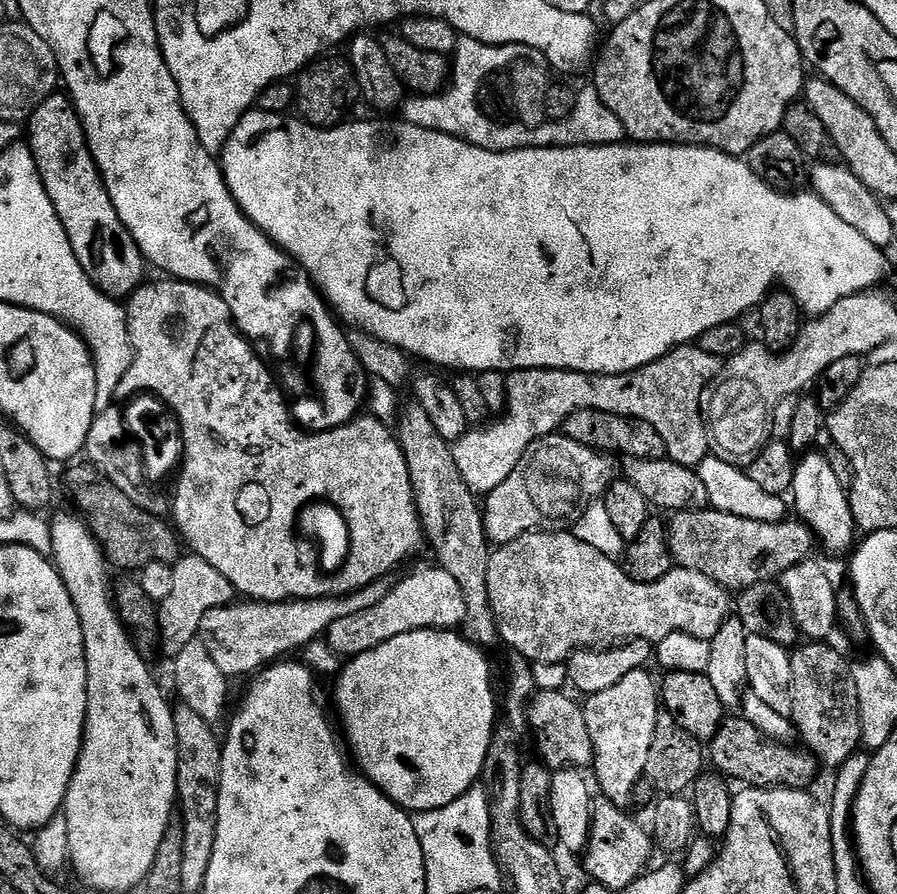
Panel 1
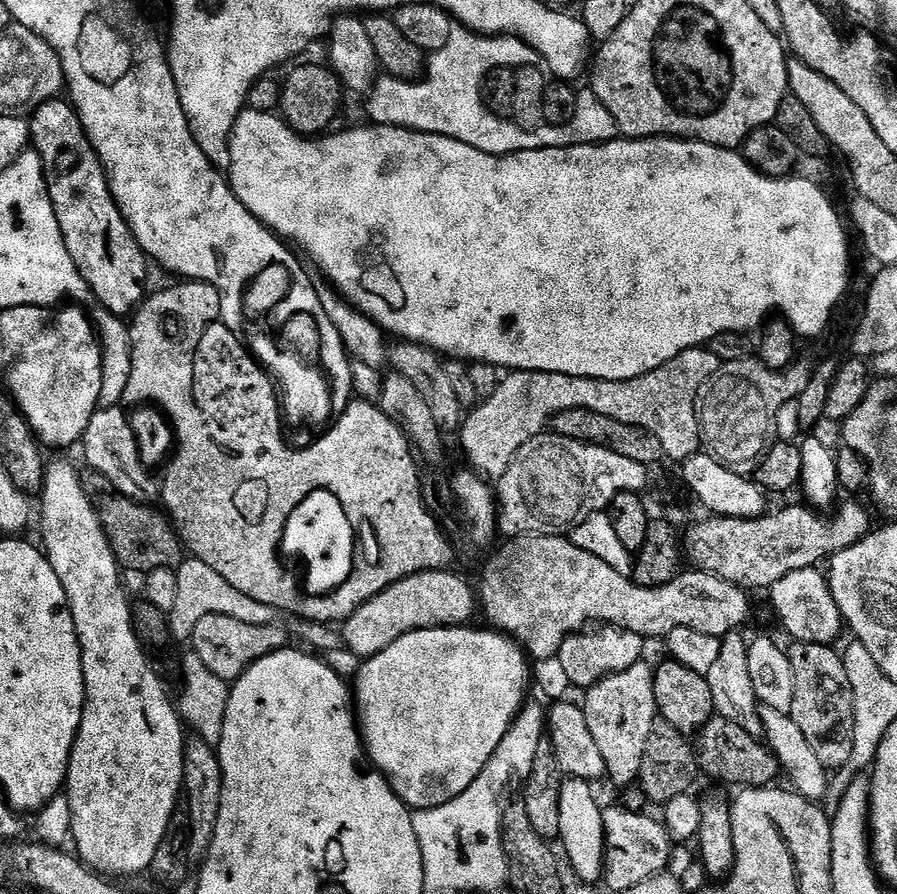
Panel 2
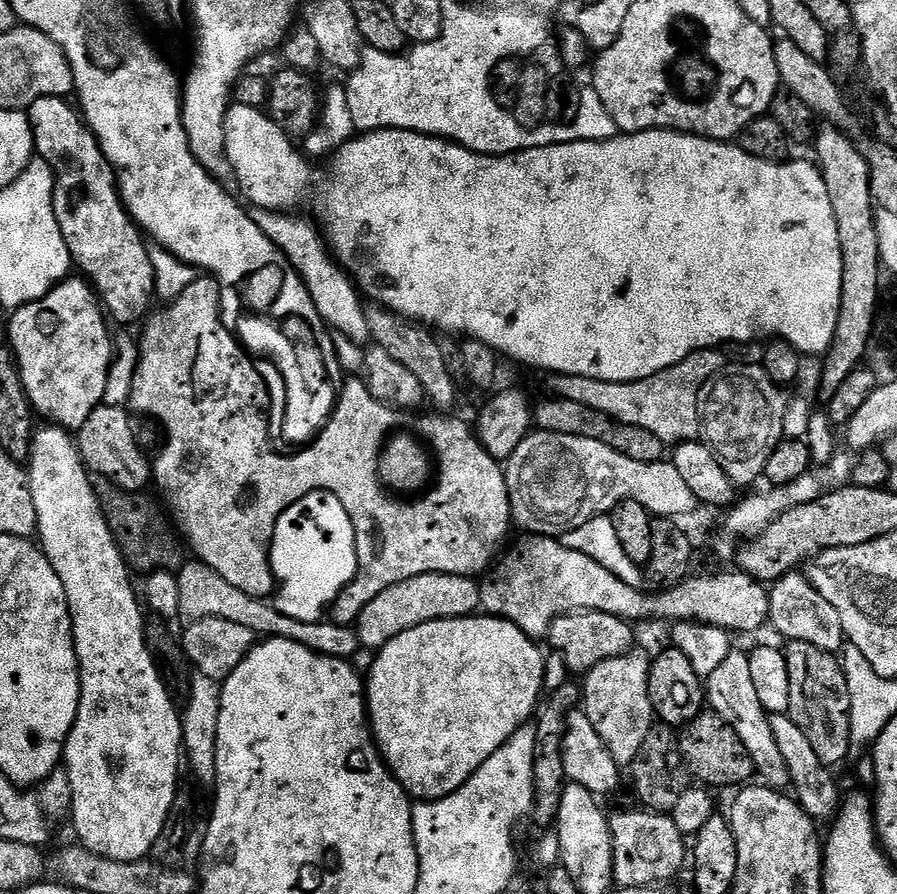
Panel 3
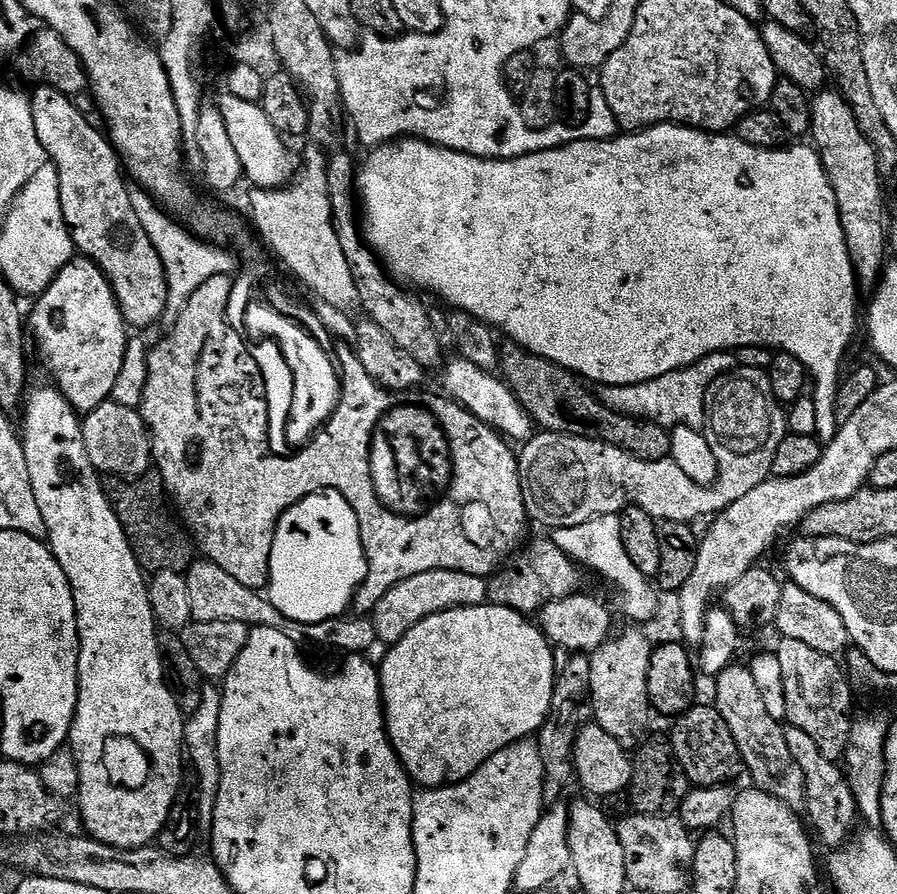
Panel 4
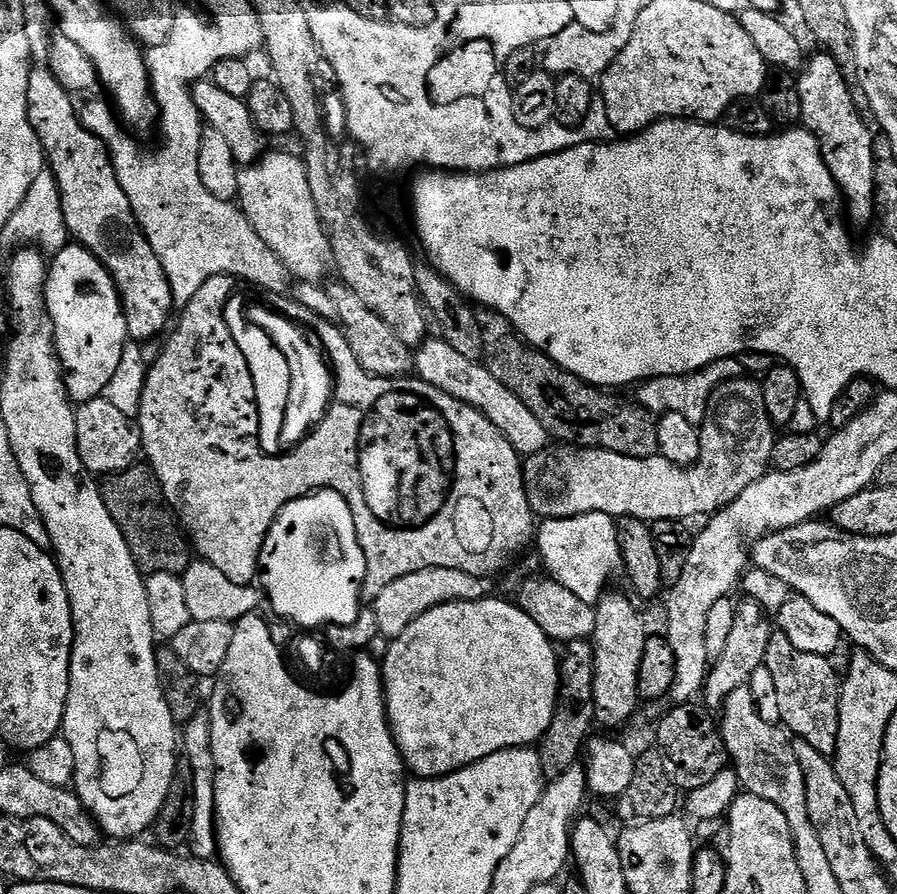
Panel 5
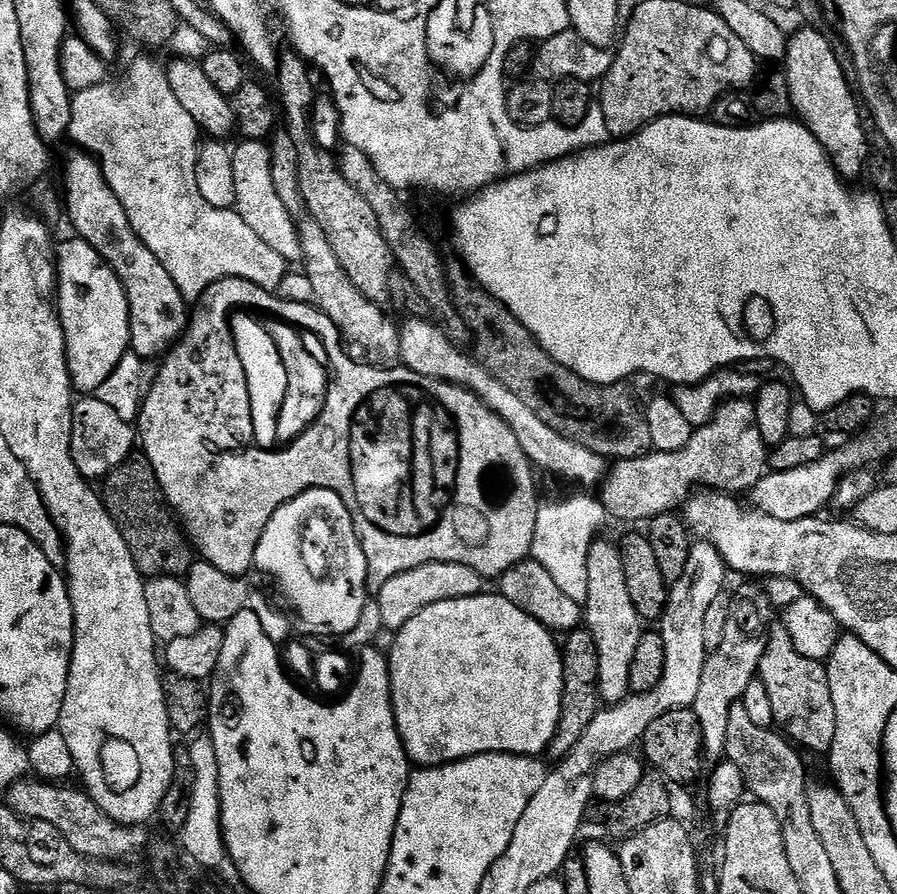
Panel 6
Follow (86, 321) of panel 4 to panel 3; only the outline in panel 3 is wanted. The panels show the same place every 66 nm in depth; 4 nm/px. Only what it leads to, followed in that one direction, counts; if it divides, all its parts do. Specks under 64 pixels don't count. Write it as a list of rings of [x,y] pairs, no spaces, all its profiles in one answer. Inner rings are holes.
[[[79,279],[62,280],[41,300],[15,309],[8,324],[8,332],[12,335],[10,347],[16,353],[24,392],[28,395],[33,413],[37,417],[45,416],[48,419],[45,421],[65,430],[79,430],[86,418],[104,404],[106,378],[114,355],[114,336],[108,333],[109,321],[102,311],[101,301],[91,283],[87,279]]]

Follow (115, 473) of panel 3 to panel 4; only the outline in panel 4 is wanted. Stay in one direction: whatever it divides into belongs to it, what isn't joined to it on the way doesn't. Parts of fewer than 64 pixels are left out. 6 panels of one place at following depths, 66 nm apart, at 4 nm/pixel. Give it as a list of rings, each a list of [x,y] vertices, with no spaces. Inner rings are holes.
[[[113,400],[105,401],[81,421],[81,440],[89,467],[97,473],[138,476],[151,465],[151,437],[137,409],[126,408]]]

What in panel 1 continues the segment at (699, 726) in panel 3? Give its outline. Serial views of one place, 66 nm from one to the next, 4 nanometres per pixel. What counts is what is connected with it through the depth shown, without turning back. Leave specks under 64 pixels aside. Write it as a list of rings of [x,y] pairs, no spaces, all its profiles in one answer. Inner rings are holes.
[[[736,714],[736,717],[725,719],[720,725],[718,734],[710,741],[710,764],[717,773],[723,774],[729,781],[741,780],[747,786],[754,788],[799,788],[801,790],[811,789],[812,783],[816,780],[816,775],[822,771],[822,764],[804,746],[792,748],[791,743],[775,740],[766,734],[762,734],[762,730],[758,730],[758,726],[754,726],[743,715]]]

